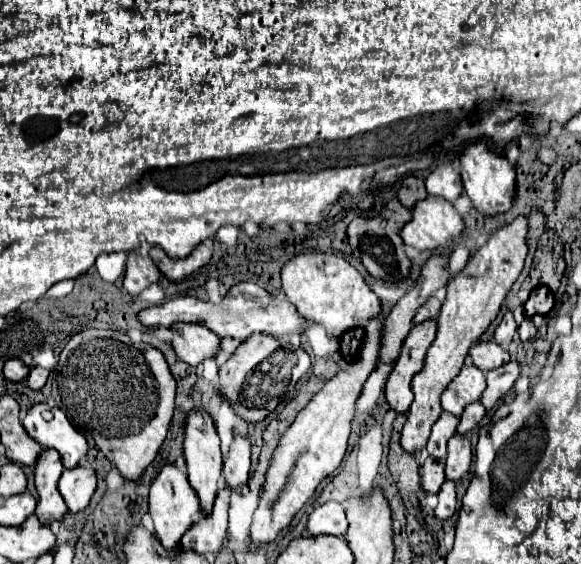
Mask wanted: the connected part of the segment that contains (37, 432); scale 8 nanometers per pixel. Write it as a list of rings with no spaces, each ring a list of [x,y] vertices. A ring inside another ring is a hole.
[[[45,403],[33,405],[23,419],[23,427],[29,433],[29,437],[33,437],[37,443],[41,443],[41,447],[57,449],[63,457],[61,461],[63,461],[65,469],[73,469],[75,465],[79,465],[85,459],[87,441],[69,423],[67,415],[61,409],[51,409],[53,411],[51,421],[43,419],[45,409],[47,409]]]

